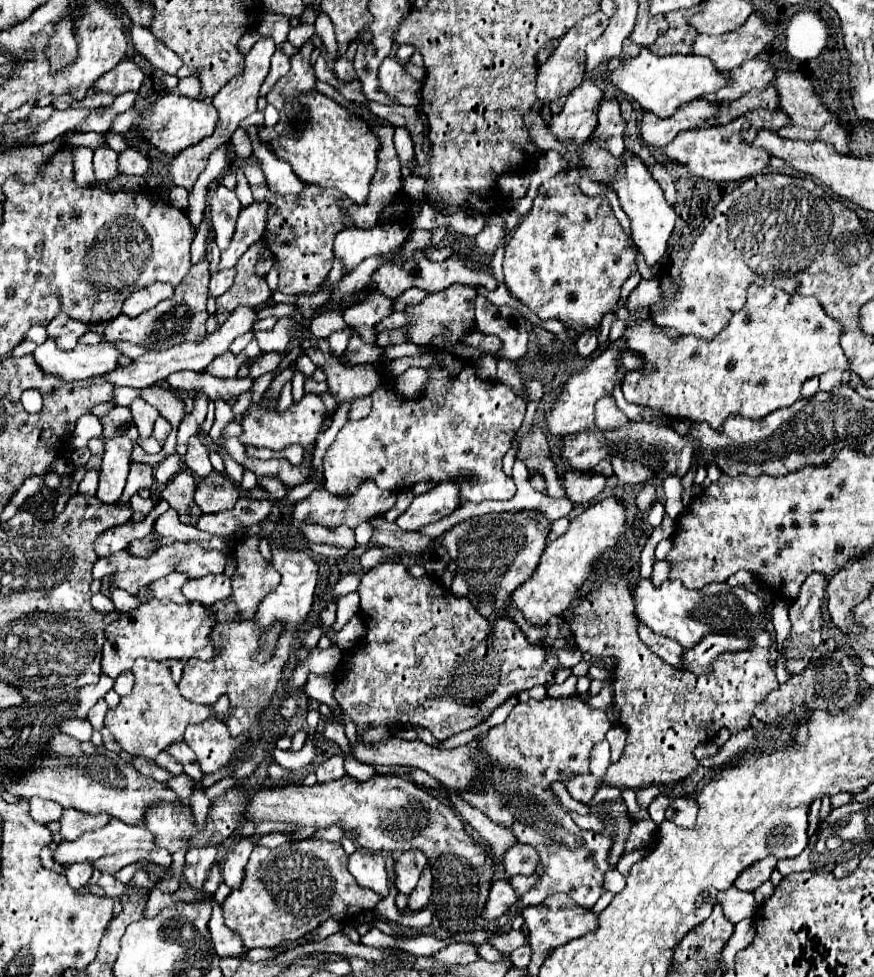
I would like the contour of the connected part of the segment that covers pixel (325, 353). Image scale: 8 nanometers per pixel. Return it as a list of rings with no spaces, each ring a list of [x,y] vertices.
[[[316,338],[316,346],[308,346],[306,354],[314,364],[320,364],[320,368],[324,368],[328,376],[328,390],[334,394],[338,406],[352,402],[356,396],[368,396],[380,382],[380,374],[370,364],[344,368],[332,354],[328,338]]]

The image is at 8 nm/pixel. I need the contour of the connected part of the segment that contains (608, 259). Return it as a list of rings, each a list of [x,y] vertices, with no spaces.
[[[594,132],[582,146],[578,146],[578,142],[558,142],[556,148],[550,148],[560,152],[570,168],[540,186],[530,214],[506,242],[504,254],[504,282],[510,294],[540,320],[558,318],[562,324],[570,324],[576,330],[600,326],[602,316],[614,312],[622,284],[638,270],[638,248],[628,240],[608,198],[584,196],[578,186],[584,176],[608,188],[622,178],[622,160],[600,148],[596,138],[598,134]]]

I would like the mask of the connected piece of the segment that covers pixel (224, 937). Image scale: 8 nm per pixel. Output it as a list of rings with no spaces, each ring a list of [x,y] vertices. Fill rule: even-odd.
[[[212,900],[212,918],[210,918],[210,934],[212,934],[212,942],[214,948],[218,952],[218,956],[246,956],[248,950],[246,946],[242,946],[242,938],[238,938],[238,934],[234,930],[230,930],[224,920],[222,920],[222,908],[216,904],[216,900]]]

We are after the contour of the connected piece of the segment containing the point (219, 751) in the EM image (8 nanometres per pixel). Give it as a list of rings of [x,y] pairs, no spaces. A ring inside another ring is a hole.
[[[208,718],[202,724],[186,728],[186,744],[196,752],[202,772],[214,774],[230,762],[234,750],[244,746],[244,740],[232,738],[222,722]]]

